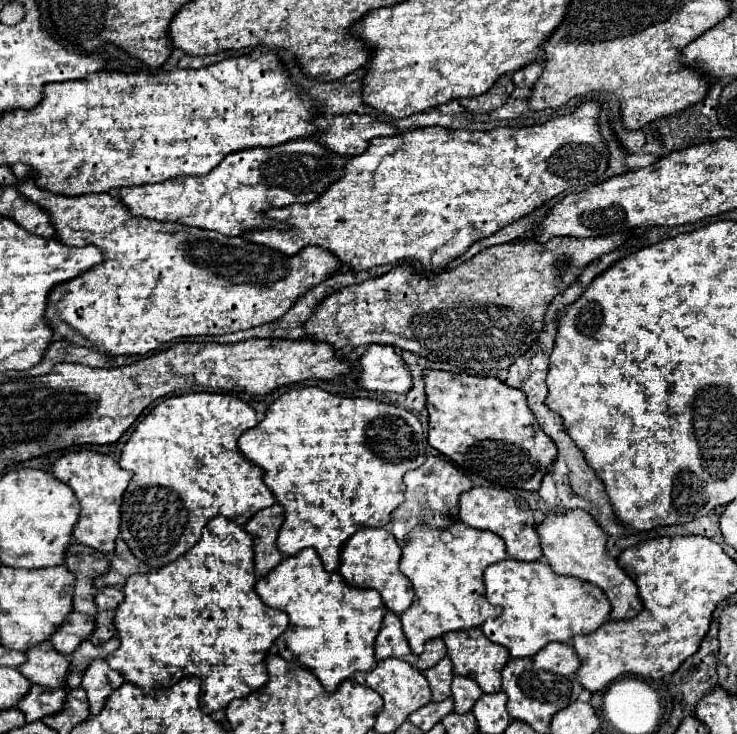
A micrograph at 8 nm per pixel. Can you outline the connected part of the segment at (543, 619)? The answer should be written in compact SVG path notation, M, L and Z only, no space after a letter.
M504 559L486 569L484 583L486 583L486 599L492 607L498 609L498 615L490 617L494 621L484 623L482 631L490 641L506 647L512 657L534 657L548 643L554 643L554 641L568 643L568 641L572 641L574 635L592 633L602 623L608 621L608 613L612 611L612 605L602 589L598 589L596 585L582 581L582 579L556 575L546 561L526 563L526 561Z

